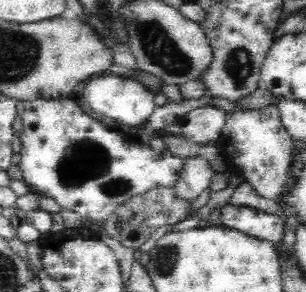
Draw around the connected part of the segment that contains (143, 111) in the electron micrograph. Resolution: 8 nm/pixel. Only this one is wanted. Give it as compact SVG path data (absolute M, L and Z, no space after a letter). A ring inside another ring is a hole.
M107 72L89 78L89 81L85 83L82 98L95 112L131 127L147 123L156 107L153 93L143 83L133 78Z

